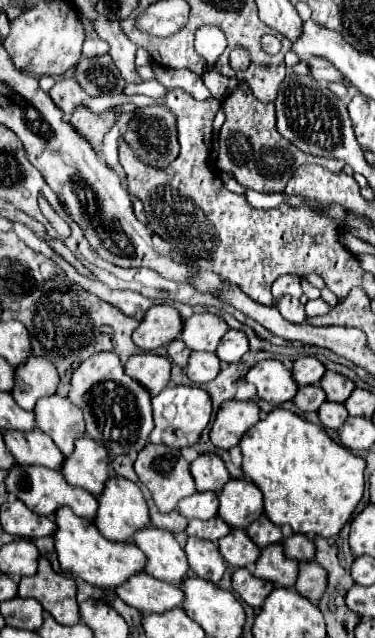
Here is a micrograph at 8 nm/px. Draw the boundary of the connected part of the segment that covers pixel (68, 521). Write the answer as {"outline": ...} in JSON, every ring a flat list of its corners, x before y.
{"outline":[[60,507,54,513,54,523,58,527,54,533,54,549,58,553,62,573,70,577,80,577,98,587,116,589,130,575,140,573,146,563,144,553,134,543,112,543,110,539,104,539,92,521,80,519,70,507]]}

